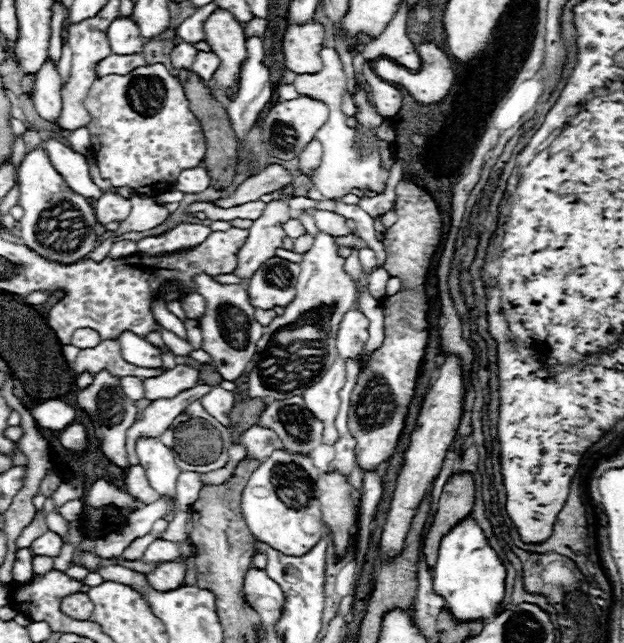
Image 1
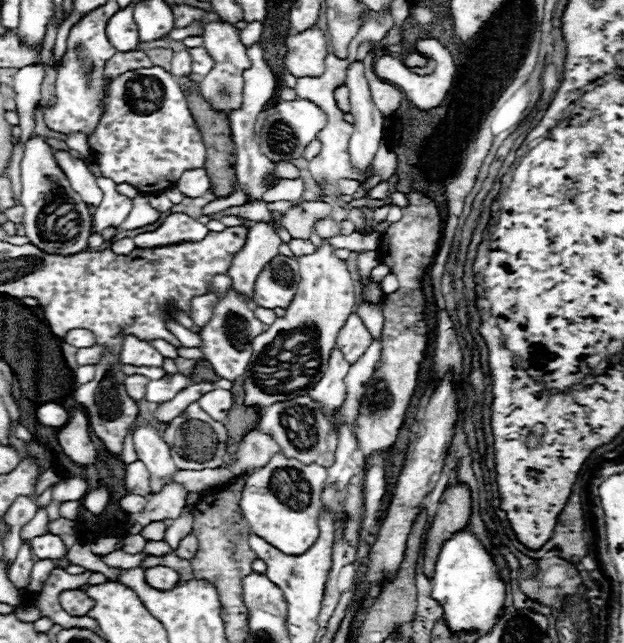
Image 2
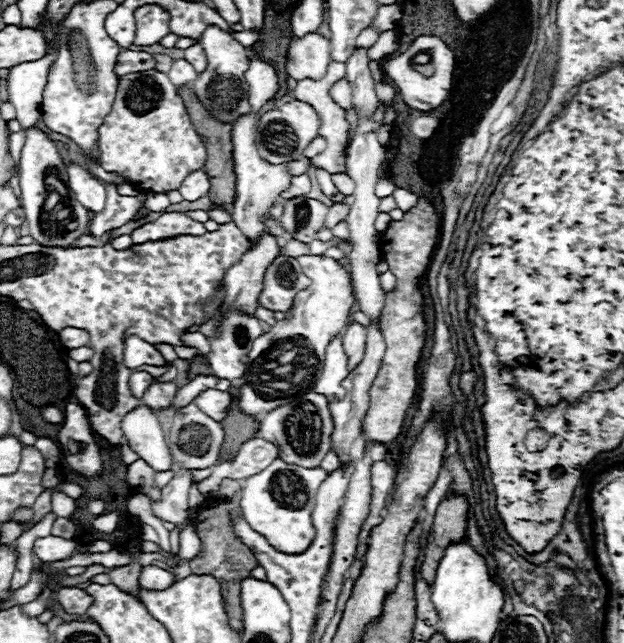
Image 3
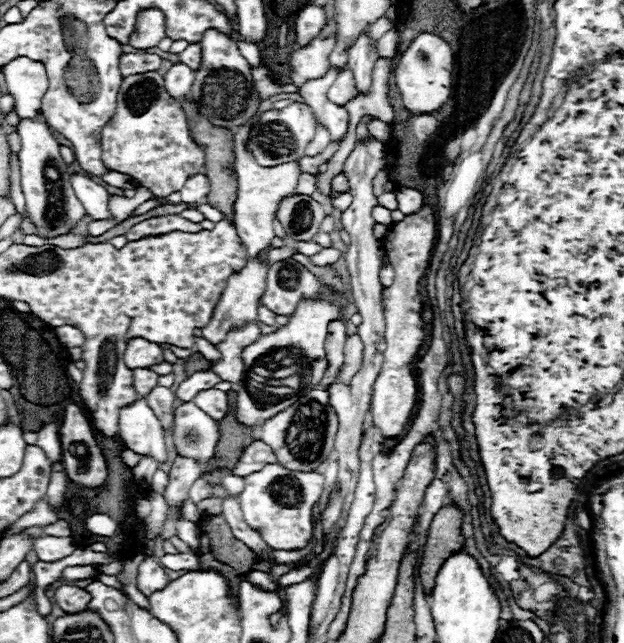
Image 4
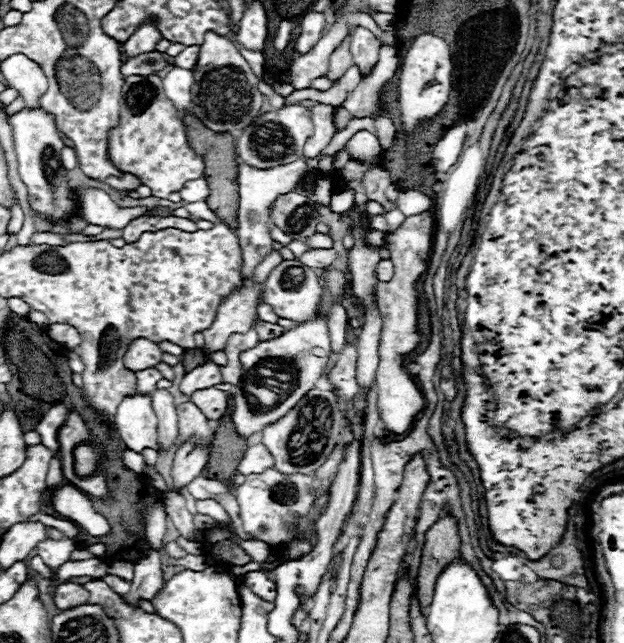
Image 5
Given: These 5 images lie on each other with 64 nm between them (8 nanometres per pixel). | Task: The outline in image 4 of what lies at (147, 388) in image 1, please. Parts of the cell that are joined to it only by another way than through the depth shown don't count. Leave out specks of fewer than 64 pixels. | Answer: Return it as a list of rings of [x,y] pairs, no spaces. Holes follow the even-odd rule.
[[[154,386],[146,396],[148,406],[156,412],[156,416],[160,416],[160,422],[164,424],[164,428],[172,428],[174,400],[176,400],[176,396],[174,396],[172,388],[164,388],[164,386]]]

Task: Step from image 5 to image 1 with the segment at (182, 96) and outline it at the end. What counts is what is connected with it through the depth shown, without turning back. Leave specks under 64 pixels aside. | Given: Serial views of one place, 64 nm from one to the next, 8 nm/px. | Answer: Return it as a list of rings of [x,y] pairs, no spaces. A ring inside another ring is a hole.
[[[180,42],[178,46],[174,46],[172,48],[172,54],[170,54],[170,58],[172,58],[172,66],[178,70],[178,68],[192,68],[192,64],[194,64],[194,58],[196,58],[196,54],[198,54],[198,50],[190,44],[190,42]]]

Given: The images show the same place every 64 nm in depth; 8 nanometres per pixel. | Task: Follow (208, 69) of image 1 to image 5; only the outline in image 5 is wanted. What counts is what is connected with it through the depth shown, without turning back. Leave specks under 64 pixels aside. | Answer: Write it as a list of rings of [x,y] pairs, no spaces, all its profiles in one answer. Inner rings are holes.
[[[186,46],[186,48],[174,58],[174,66],[194,68],[196,62],[198,62],[198,52],[200,52],[200,46]]]

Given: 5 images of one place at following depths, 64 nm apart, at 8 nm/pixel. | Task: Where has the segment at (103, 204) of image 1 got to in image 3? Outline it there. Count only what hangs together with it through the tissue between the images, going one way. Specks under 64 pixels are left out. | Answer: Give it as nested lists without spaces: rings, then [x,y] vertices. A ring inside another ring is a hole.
[[[102,182],[102,186],[106,188],[104,210],[98,212],[98,214],[94,214],[92,220],[90,220],[90,234],[98,236],[98,238],[104,232],[120,228],[126,222],[130,222],[132,216],[138,210],[138,206],[146,200],[146,192],[140,192],[138,196],[120,196],[116,192],[116,184]]]

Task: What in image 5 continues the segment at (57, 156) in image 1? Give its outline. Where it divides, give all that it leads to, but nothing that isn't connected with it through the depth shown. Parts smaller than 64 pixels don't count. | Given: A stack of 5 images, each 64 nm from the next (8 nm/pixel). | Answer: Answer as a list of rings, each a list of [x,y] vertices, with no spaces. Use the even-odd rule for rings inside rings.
[[[80,188],[82,194],[82,218],[88,224],[98,224],[106,228],[124,228],[132,218],[148,212],[144,206],[120,208],[104,190],[100,188]]]

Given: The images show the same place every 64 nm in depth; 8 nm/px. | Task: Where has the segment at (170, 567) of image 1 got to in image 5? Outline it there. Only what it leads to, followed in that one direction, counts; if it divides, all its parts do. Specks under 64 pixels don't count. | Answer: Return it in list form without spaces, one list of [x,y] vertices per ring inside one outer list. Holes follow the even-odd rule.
[[[148,550],[146,558],[140,558],[134,566],[134,580],[130,592],[124,596],[128,604],[138,606],[138,598],[152,600],[160,588],[164,588],[164,574],[162,574],[162,564],[160,556],[156,550]]]

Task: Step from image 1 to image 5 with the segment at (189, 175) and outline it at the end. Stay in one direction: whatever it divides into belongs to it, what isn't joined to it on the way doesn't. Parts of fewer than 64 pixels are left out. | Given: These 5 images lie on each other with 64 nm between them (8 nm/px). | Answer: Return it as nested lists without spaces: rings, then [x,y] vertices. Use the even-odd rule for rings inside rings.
[[[200,176],[196,180],[188,180],[188,184],[184,184],[180,194],[182,194],[184,202],[206,200],[206,196],[208,196],[208,182],[204,180],[204,176]]]

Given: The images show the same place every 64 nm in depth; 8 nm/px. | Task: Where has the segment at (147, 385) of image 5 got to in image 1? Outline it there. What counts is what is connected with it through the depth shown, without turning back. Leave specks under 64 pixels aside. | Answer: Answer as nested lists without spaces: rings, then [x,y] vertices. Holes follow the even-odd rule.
[[[136,376],[120,378],[120,386],[122,386],[122,392],[126,394],[126,398],[130,398],[132,402],[144,398],[144,388],[142,388],[142,380],[140,378],[136,378]]]

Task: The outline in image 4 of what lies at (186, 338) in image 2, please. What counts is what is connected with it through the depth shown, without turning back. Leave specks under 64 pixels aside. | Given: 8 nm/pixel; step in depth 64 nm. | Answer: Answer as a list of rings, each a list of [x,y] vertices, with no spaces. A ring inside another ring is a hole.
[[[194,338],[194,344],[196,344],[196,352],[200,352],[206,360],[218,360],[220,358],[220,352],[216,352],[214,344],[210,344],[208,340]]]

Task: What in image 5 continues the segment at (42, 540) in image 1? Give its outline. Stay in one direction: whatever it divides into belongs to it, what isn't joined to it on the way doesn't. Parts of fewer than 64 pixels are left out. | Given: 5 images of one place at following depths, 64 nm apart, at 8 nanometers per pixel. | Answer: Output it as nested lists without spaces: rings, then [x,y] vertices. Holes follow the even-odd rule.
[[[48,538],[36,546],[38,556],[44,560],[46,566],[50,566],[54,570],[70,558],[72,550],[76,550],[76,546],[74,546],[74,540],[70,540],[70,538],[62,538],[62,540]]]

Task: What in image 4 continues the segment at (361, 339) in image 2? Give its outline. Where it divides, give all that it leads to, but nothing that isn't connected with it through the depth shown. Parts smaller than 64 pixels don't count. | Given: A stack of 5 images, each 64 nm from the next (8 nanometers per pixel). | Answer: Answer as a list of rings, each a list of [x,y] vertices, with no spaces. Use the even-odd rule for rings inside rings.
[[[358,332],[348,336],[348,340],[344,344],[344,368],[342,368],[342,374],[338,376],[340,382],[348,384],[348,380],[358,372],[358,368],[362,364],[362,348],[364,346],[362,346]]]

